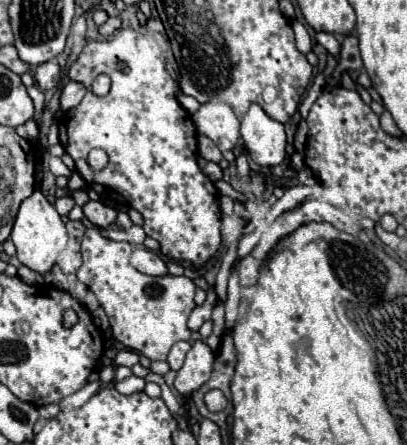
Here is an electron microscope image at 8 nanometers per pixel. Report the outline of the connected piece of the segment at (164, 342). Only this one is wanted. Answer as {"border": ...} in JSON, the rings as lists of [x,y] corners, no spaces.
{"border":[[[87,228],[81,242],[83,264],[77,270],[83,282],[107,312],[113,336],[127,348],[147,356],[149,360],[165,360],[171,346],[179,340],[191,340],[187,318],[195,308],[193,294],[197,286],[187,276],[147,276],[129,264],[131,244],[113,242],[99,234],[99,228]]]}

